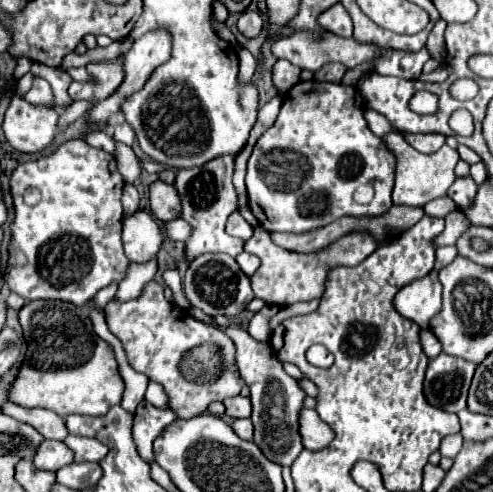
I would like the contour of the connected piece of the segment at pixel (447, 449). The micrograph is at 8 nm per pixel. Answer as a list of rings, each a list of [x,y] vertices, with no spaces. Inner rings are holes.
[[[450,434],[450,436],[446,436],[446,438],[442,440],[442,444],[440,444],[440,454],[454,458],[454,456],[460,452],[460,448],[462,448],[462,436],[460,436],[460,434]]]

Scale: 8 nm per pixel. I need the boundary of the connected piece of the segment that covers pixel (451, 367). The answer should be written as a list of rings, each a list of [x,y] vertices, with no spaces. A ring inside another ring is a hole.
[[[440,352],[430,360],[424,380],[426,400],[446,412],[460,412],[466,408],[466,394],[474,376],[476,364]]]

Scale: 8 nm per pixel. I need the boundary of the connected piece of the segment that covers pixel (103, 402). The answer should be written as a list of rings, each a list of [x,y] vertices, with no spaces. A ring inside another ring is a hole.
[[[32,300],[18,310],[18,320],[26,340],[36,342],[36,354],[26,354],[22,360],[18,376],[8,390],[10,402],[26,408],[46,408],[66,418],[68,414],[102,416],[110,406],[122,400],[124,382],[118,372],[114,350],[106,340],[96,336],[86,306]],[[58,356],[64,360],[58,360]]]

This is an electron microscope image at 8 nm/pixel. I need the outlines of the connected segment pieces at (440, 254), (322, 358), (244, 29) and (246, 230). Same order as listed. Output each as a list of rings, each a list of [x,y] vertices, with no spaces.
[[[446,246],[446,248],[438,248],[436,250],[436,262],[434,268],[442,270],[446,264],[450,264],[456,258],[456,248],[454,246]]]
[[[316,344],[307,350],[307,360],[316,367],[329,368],[334,362],[334,356],[324,346]]]
[[[246,10],[240,14],[238,18],[238,30],[246,36],[246,38],[256,38],[262,34],[262,16],[260,12],[254,10]]]
[[[234,212],[228,222],[226,222],[226,232],[230,236],[236,236],[236,238],[242,238],[242,240],[248,240],[252,236],[252,226],[238,214]]]

